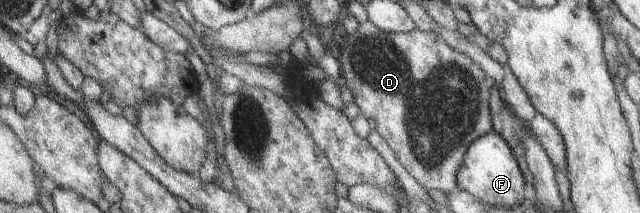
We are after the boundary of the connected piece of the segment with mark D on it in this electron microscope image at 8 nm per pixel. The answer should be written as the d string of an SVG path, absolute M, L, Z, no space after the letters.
M369 22L362 23L349 35L346 47L335 52L341 65L341 77L352 92L353 102L365 118L375 121L374 129L388 143L406 171L426 191L452 192L457 187L456 175L468 147L493 131L489 96L495 81L470 56L450 48L440 34L417 28L395 33L382 31Z

